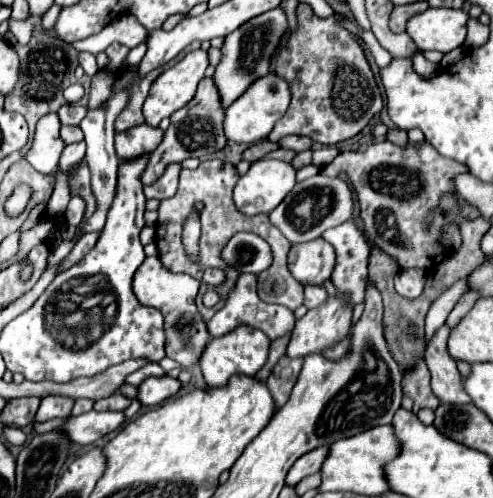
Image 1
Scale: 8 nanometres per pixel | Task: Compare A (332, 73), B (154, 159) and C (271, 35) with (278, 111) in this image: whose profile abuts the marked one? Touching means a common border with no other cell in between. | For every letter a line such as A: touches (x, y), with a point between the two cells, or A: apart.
A: touches (290, 101)
B: touches (223, 127)
C: touches (247, 88)

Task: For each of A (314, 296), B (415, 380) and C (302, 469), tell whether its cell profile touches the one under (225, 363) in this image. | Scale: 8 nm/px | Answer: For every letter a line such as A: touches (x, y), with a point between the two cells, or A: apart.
A: apart
B: apart
C: apart

